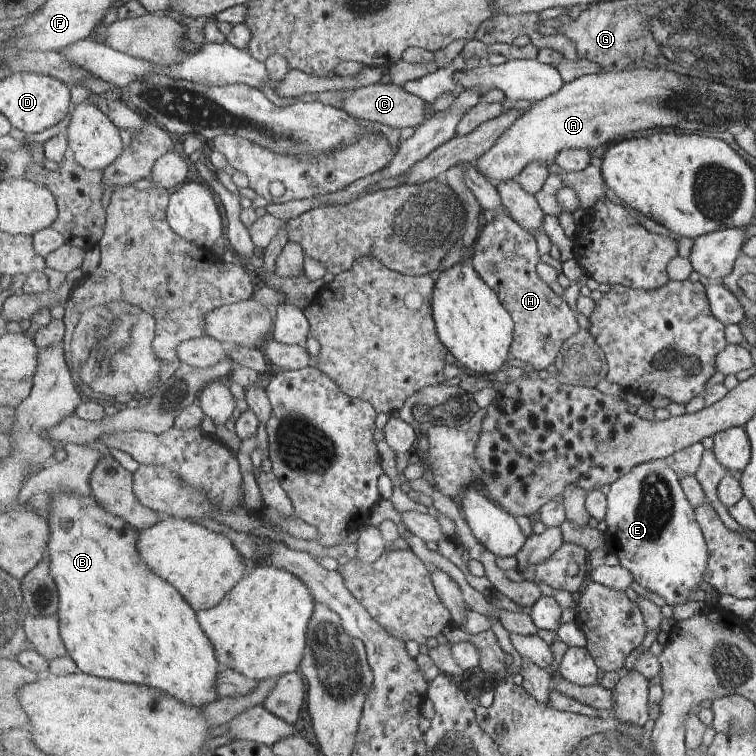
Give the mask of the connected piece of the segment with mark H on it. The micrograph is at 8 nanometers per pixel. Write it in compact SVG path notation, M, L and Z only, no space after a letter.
M497 210L490 223L482 224L480 237L473 246L470 262L481 278L499 294L501 302L515 320L516 338L510 354L523 364L529 363L535 371L554 364L557 354L569 338L581 330L577 314L561 296L557 296L537 270L542 254L537 250L533 234L511 215Z

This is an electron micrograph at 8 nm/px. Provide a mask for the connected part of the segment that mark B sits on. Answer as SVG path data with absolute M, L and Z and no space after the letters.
M65 492L65 494L55 494L51 496L51 502L49 503L49 510L45 513L49 528L49 542L48 552L49 560L51 560L51 574L56 579L58 589L60 590L60 605L58 618L60 620L60 632L69 650L69 657L73 658L77 662L79 669L85 674L91 674L91 676L97 676L105 679L111 679L115 681L121 681L126 683L141 684L143 686L151 686L151 688L157 688L175 696L179 702L187 704L187 706L205 706L211 702L215 702L219 697L217 694L217 678L219 678L219 672L222 668L219 658L217 658L216 647L213 646L213 642L205 634L203 627L201 626L200 619L198 618L198 612L181 596L181 592L177 590L171 582L167 582L165 578L157 576L141 558L139 550L137 550L137 540L139 540L140 531L137 528L133 528L131 524L127 524L123 518L111 514L109 510L105 510L101 504L97 503L97 500L93 496L85 498L85 496L79 496L79 494L73 494L73 492Z

